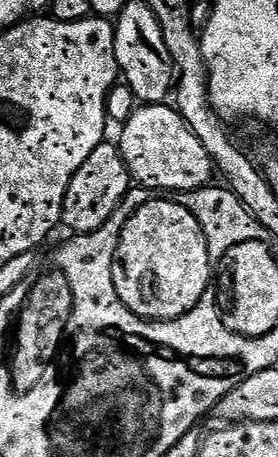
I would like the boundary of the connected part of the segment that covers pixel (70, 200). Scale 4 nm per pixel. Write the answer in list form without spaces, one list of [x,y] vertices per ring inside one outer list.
[[[110,140],[101,142],[96,152],[92,152],[92,156],[88,156],[88,160],[80,164],[76,176],[72,176],[68,184],[61,225],[67,226],[74,234],[87,234],[103,226],[108,216],[116,212],[116,208],[132,188],[132,179],[126,161],[122,158],[122,151],[115,143],[113,146],[112,142]]]

